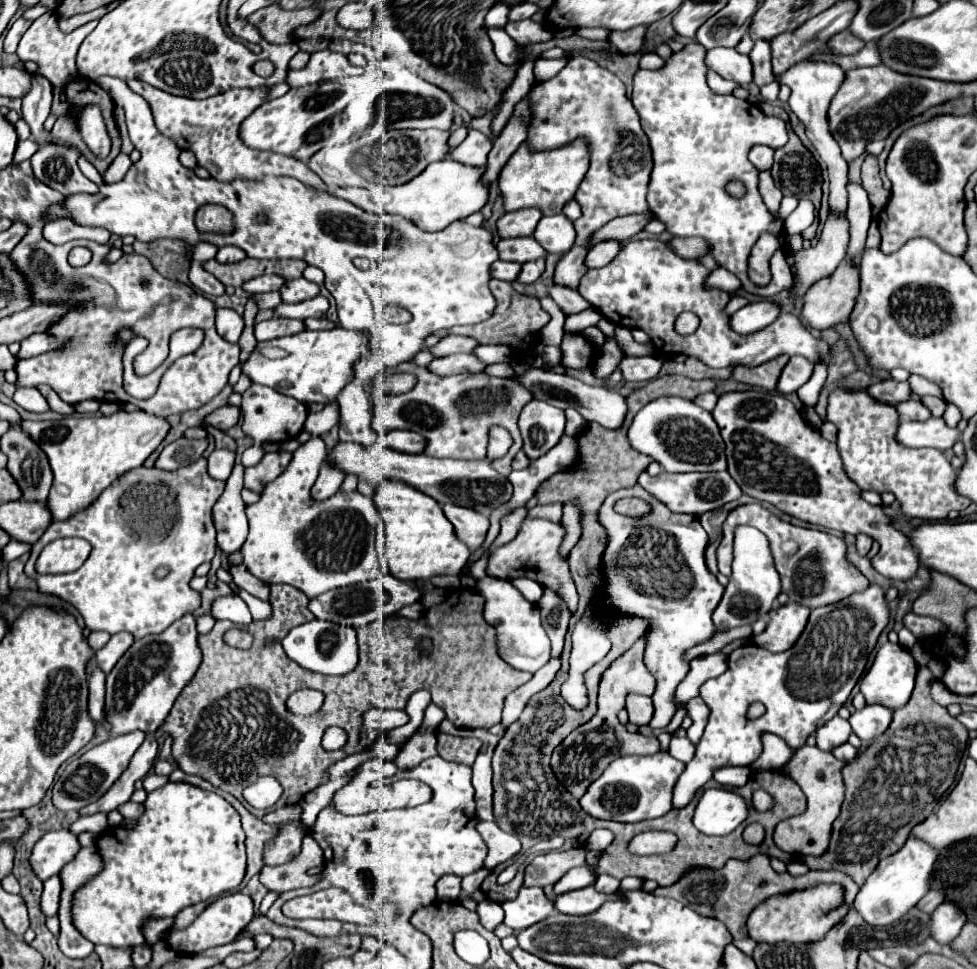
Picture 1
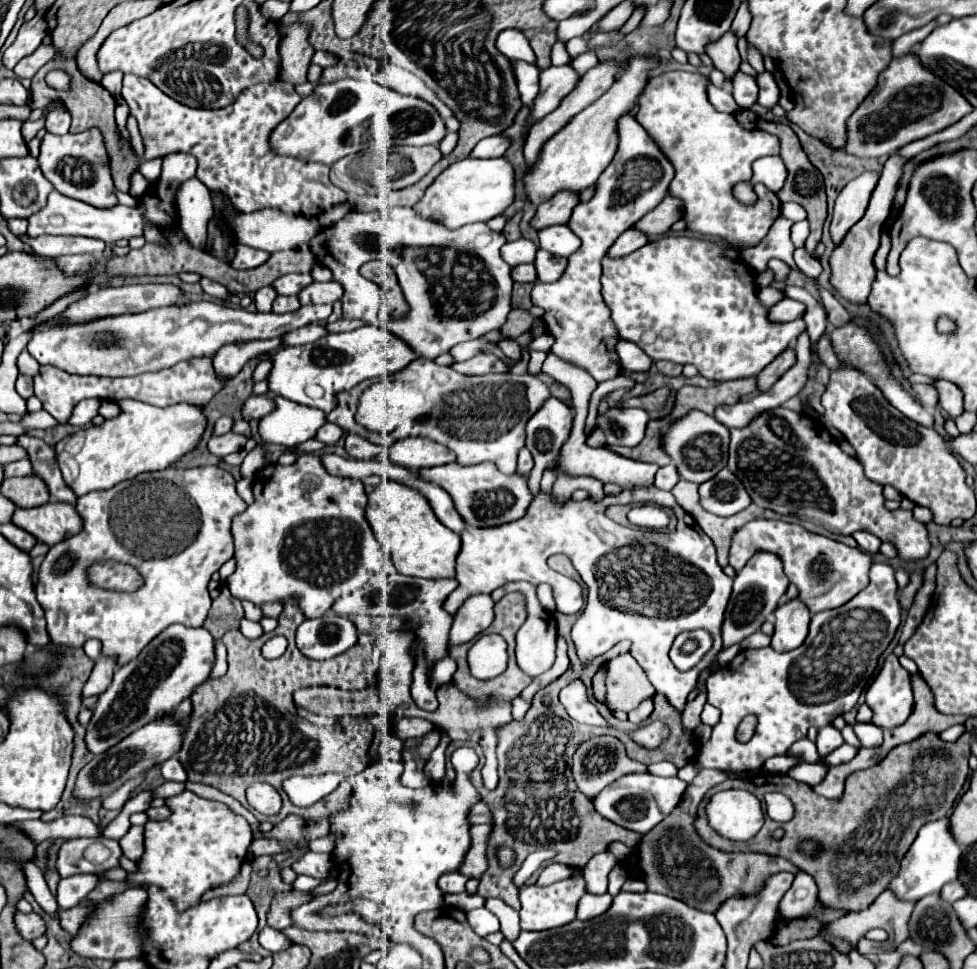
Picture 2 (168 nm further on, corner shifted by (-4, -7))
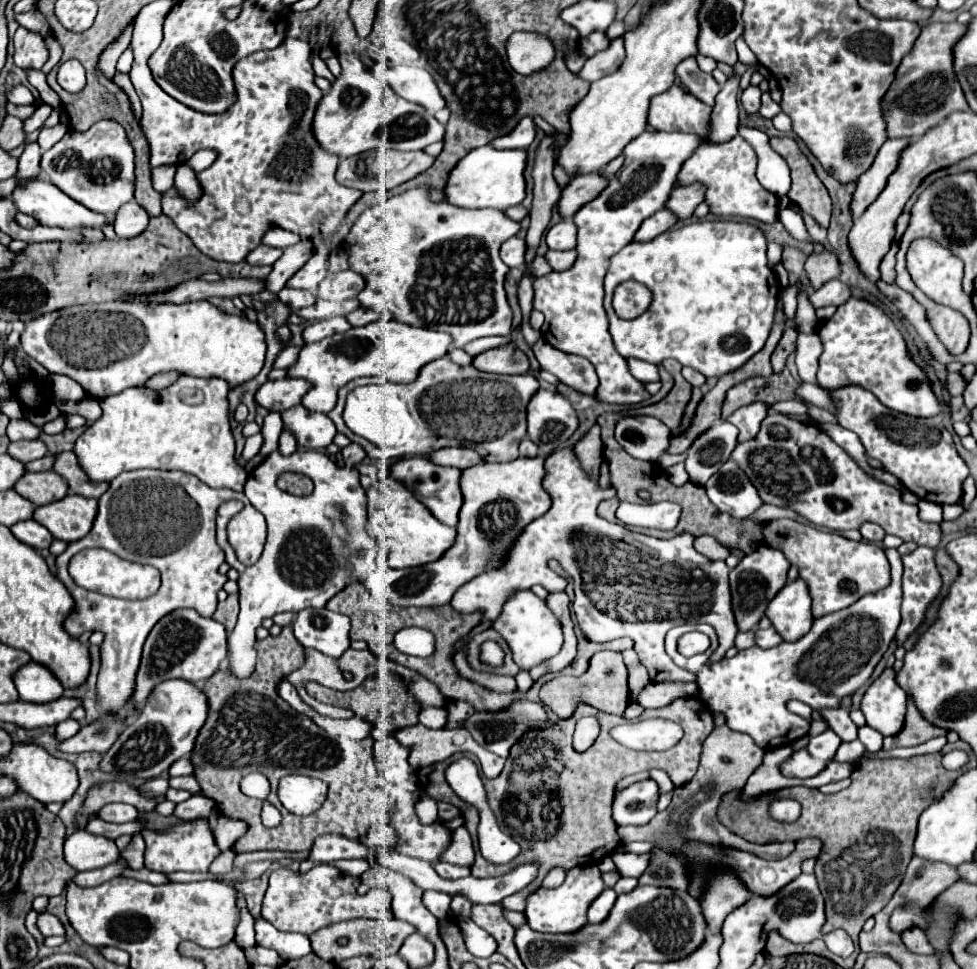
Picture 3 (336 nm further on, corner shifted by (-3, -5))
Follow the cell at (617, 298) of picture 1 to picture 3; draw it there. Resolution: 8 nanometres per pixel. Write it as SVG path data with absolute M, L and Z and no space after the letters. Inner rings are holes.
M699 221L699 223L691 223L691 225L685 225L677 231L665 231L661 235L657 235L653 241L647 241L647 243L629 243L625 245L619 253L615 253L611 259L609 259L609 265L607 265L607 275L605 275L605 311L609 315L609 331L611 331L611 337L613 337L613 343L617 347L617 351L623 355L623 357L637 357L637 359L643 359L643 361L649 361L649 363L655 363L659 365L663 359L677 359L681 365L689 365L693 369L697 369L699 373L703 373L705 377L721 377L725 373L731 373L731 371L737 371L739 367L743 367L755 353L759 353L771 333L771 327L775 323L775 315L777 315L777 293L779 293L779 281L777 281L777 275L767 267L767 241L765 241L765 235L753 227L753 225L747 225L747 223L735 223L735 221ZM615 281L639 281L643 283L651 293L653 293L653 301L649 305L649 309L639 315L637 319L633 321L623 321L615 315L613 311L613 291L615 291Z

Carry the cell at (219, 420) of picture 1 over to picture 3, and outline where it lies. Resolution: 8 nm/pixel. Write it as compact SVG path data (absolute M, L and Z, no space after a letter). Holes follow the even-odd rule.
M279 379L279 381L269 381L259 387L255 393L255 403L265 407L267 411L285 411L297 403L301 403L301 397L309 389L307 381L301 379Z

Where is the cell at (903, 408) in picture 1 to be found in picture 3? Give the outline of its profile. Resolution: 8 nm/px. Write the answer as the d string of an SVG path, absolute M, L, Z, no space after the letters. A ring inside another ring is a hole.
M851 297L837 307L837 313L829 321L819 323L817 333L823 341L817 383L823 389L839 389L841 385L857 383L869 389L883 405L899 413L935 417L941 411L925 373L909 359L903 335L879 307Z

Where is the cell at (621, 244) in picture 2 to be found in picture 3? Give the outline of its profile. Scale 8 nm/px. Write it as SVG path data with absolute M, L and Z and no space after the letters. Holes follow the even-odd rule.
M661 209L661 211L657 211L657 213L651 215L651 217L647 217L647 219L641 223L641 227L637 229L633 241L639 241L639 243L641 243L641 241L651 241L651 239L655 239L657 235L661 235L663 231L671 229L675 223L677 223L677 217L675 217L673 213L669 213L667 209Z

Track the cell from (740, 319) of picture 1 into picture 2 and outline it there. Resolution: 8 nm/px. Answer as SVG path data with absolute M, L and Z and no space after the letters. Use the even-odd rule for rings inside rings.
M786 297L770 309L770 319L774 319L774 321L794 321L794 319L802 319L804 313L806 313L804 303Z

